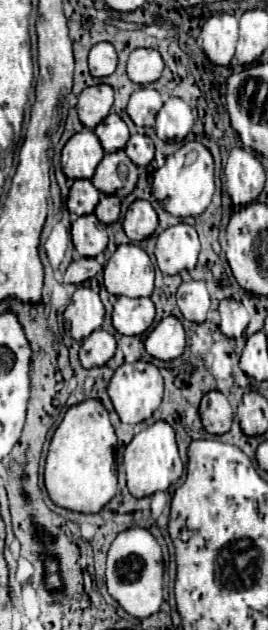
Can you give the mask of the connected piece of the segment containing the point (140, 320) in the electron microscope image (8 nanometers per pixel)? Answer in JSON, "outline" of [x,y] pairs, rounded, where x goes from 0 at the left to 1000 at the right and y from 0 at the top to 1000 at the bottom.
{"outline":[[[440,471],[418,494],[418,516],[455,532],[522,532],[575,510],[575,481],[560,471]]]}

